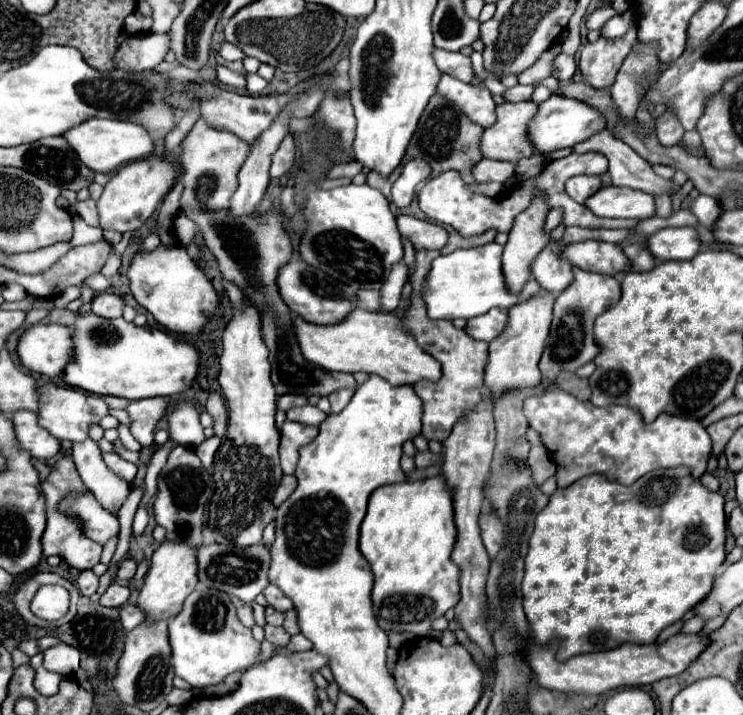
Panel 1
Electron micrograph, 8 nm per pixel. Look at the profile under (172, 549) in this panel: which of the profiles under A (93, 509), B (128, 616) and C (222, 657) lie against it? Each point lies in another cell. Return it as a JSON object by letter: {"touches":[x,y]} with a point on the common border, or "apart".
{"A":"apart","B":{"touches":[143,611]},"C":{"touches":[184,601]}}

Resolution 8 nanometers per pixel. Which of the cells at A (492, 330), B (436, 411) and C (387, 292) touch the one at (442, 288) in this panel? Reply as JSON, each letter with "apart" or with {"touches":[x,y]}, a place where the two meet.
{"A":{"touches":[488,311]},"B":{"touches":[421,296]},"C":"apart"}

